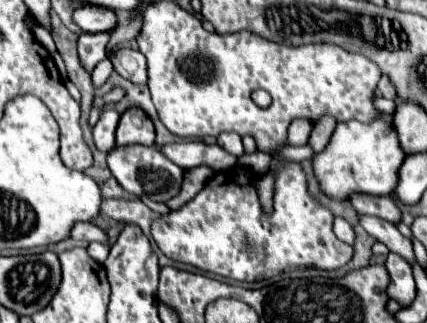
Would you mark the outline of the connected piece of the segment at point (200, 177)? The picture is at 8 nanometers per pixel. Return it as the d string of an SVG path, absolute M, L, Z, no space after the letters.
M196 167L196 169L188 169L184 173L184 185L182 191L176 195L176 199L172 199L170 203L166 203L170 209L178 209L180 205L184 205L186 201L190 201L208 181L208 177L212 175L210 167Z

